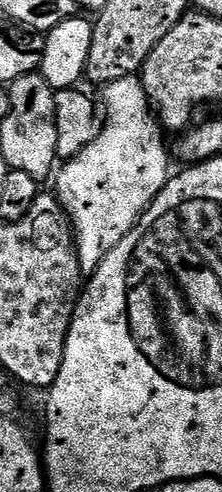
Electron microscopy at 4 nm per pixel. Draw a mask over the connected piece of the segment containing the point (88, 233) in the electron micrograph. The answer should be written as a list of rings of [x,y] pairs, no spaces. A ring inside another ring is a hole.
[[[140,74],[119,77],[119,81],[111,81],[110,83],[104,84],[102,91],[105,92],[102,93],[101,99],[99,95],[99,103],[103,108],[103,122],[100,124],[97,136],[95,136],[76,157],[68,160],[68,162],[62,166],[65,168],[63,168],[62,171],[60,168],[55,175],[55,180],[57,179],[55,194],[57,200],[63,205],[63,209],[67,212],[69,219],[73,223],[73,233],[77,241],[77,256],[81,262],[82,272],[85,273],[91,273],[97,268],[103,261],[103,257],[107,257],[107,253],[111,253],[111,249],[115,249],[115,245],[119,245],[119,241],[123,241],[123,237],[127,237],[127,233],[131,233],[133,226],[140,221],[142,213],[153,204],[157,194],[164,189],[166,183],[168,183],[171,178],[171,170],[169,171],[169,155],[171,159],[171,151],[170,148],[169,151],[165,148],[164,137],[166,138],[166,136],[163,134],[163,128],[156,114],[154,114],[149,106],[149,98],[145,92],[144,85],[141,84]]]

